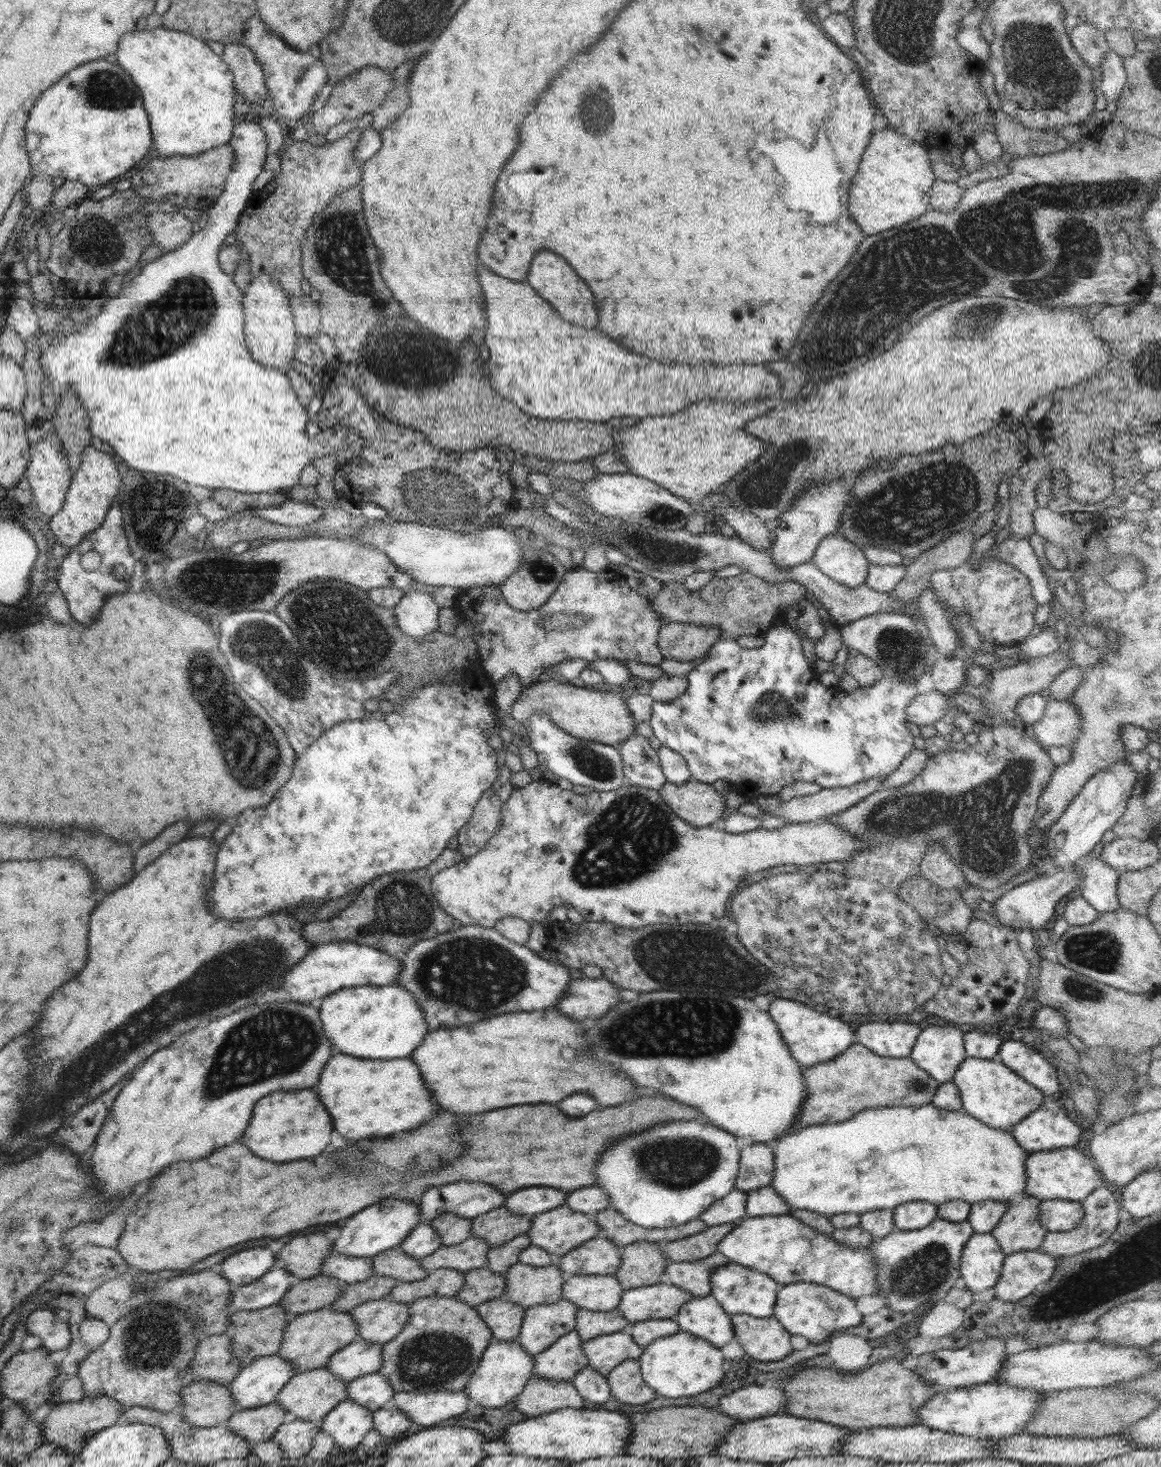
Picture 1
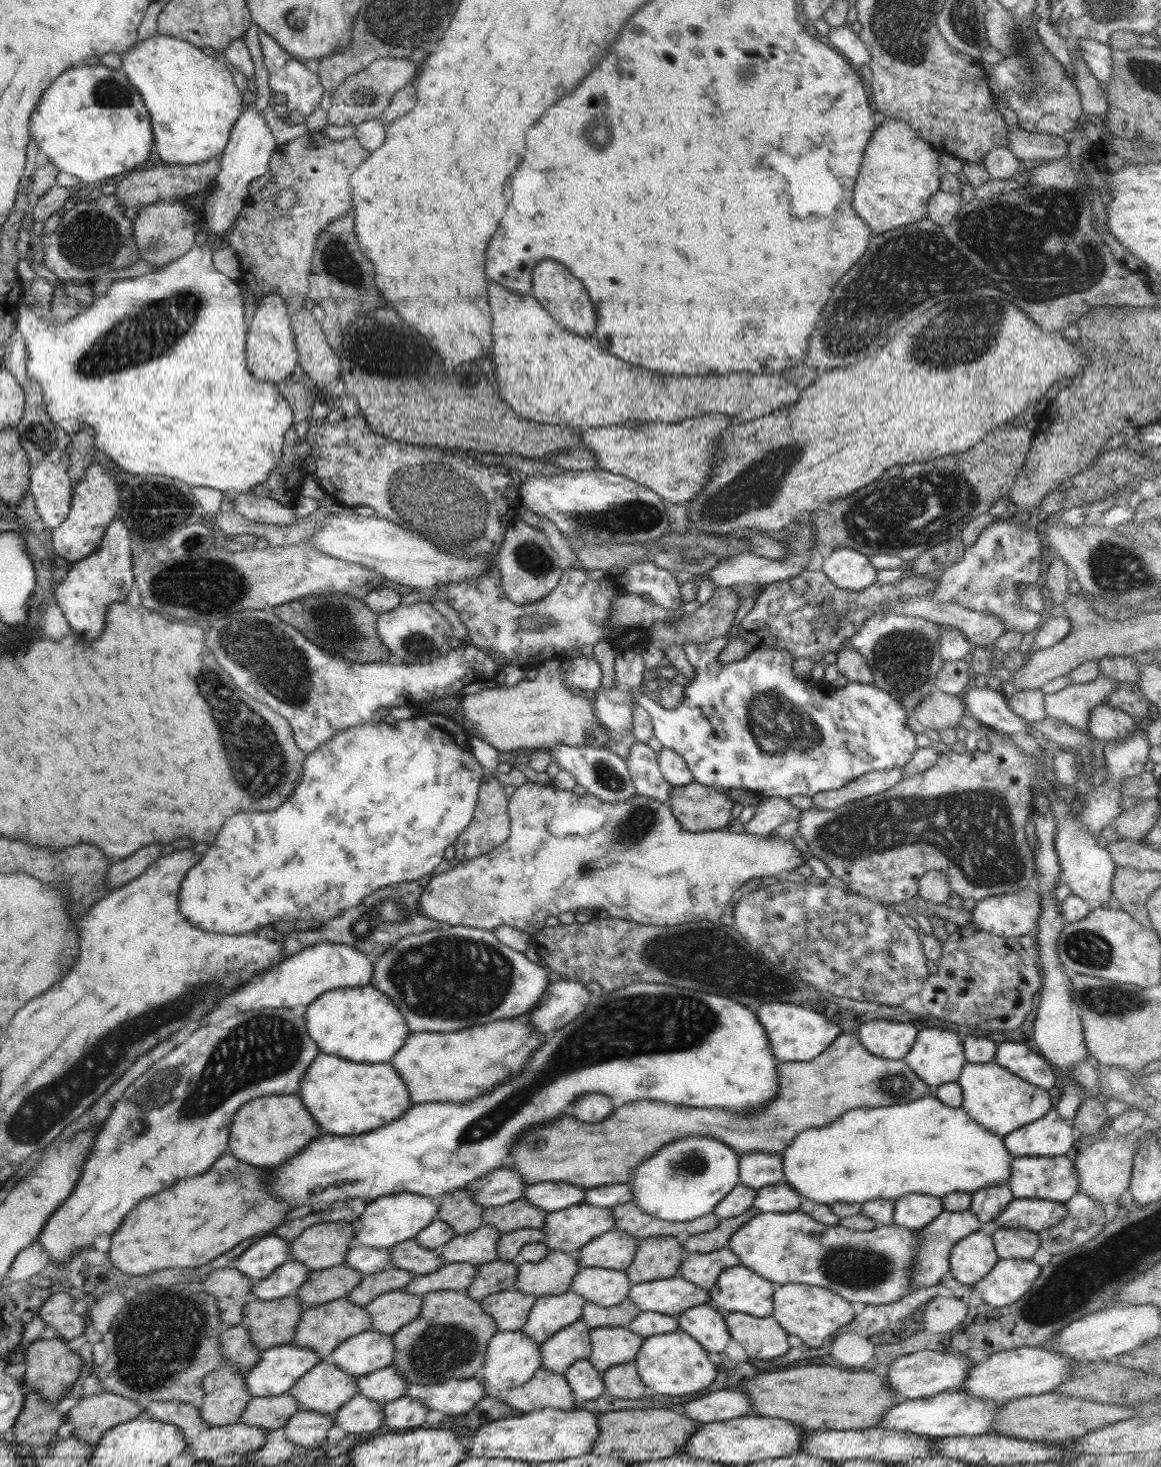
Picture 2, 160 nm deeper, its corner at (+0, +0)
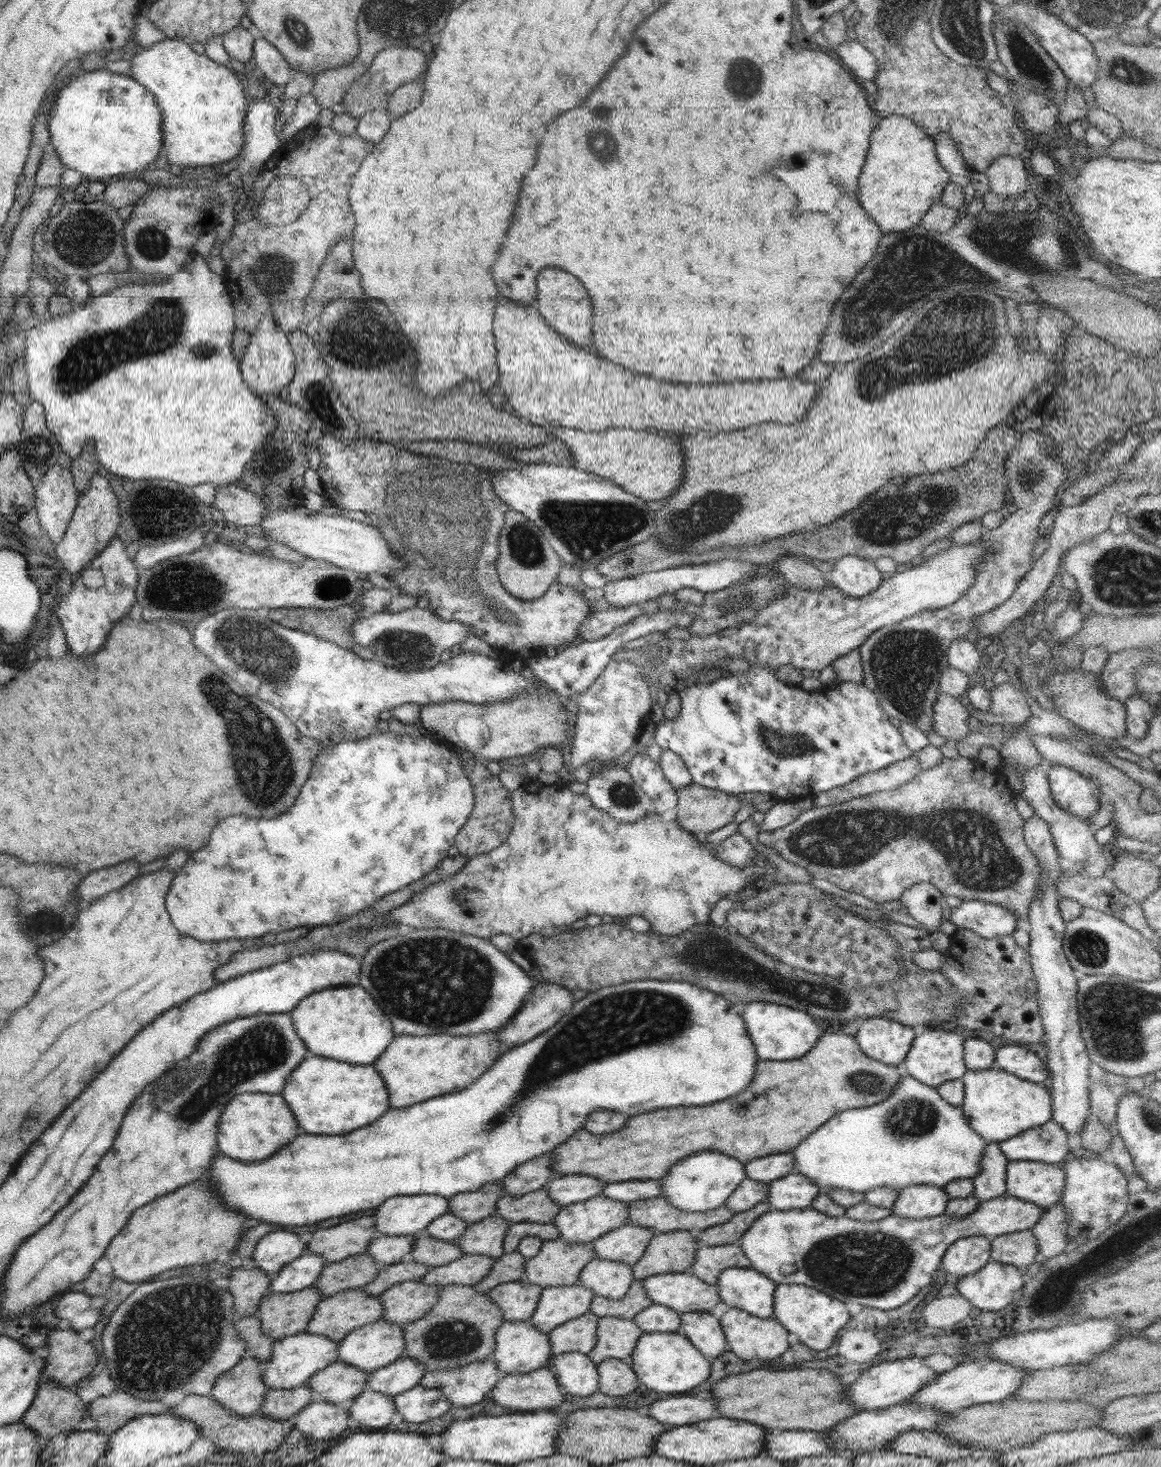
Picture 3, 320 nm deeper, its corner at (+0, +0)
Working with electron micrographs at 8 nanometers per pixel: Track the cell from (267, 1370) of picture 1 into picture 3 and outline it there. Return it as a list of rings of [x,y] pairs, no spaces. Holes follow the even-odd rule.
[[[298,1333],[273,1342],[272,1358],[268,1361],[261,1361],[262,1382],[264,1382],[264,1386],[268,1386],[272,1390],[290,1390],[302,1387],[308,1384],[310,1378],[318,1370],[322,1370],[338,1360],[338,1343],[332,1342],[324,1336],[318,1336],[318,1334]]]

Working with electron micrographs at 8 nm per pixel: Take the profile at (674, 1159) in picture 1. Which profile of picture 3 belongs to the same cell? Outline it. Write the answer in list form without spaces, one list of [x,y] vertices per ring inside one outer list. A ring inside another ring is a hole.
[[[701,1150],[678,1162],[675,1162],[664,1178],[658,1180],[663,1184],[660,1197],[664,1197],[681,1211],[704,1212],[714,1210],[727,1204],[728,1198],[736,1187],[746,1178],[745,1165],[739,1160],[716,1152],[715,1150]]]

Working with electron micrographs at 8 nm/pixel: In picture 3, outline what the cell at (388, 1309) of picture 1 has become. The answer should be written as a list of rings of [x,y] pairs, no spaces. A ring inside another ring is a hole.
[[[406,1281],[388,1287],[378,1296],[384,1307],[382,1319],[400,1327],[424,1319],[438,1302],[440,1290],[438,1285],[427,1285],[422,1281]]]

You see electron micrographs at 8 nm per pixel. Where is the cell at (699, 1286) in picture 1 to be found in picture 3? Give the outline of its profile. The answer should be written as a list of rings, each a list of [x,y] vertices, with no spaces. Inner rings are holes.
[[[738,1242],[720,1246],[708,1246],[704,1243],[698,1243],[696,1260],[691,1272],[702,1282],[716,1285],[719,1274],[723,1270],[732,1267],[748,1268],[750,1266],[751,1262]]]

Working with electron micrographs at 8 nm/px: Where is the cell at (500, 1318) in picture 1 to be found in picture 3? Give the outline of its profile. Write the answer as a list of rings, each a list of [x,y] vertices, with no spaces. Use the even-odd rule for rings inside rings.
[[[528,1280],[505,1282],[491,1288],[487,1295],[500,1307],[505,1321],[528,1322],[544,1288]]]

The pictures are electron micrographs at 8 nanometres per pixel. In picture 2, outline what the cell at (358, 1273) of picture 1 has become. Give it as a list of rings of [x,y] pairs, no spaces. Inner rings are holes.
[[[353,1243],[348,1249],[344,1264],[356,1269],[362,1275],[393,1269],[389,1248],[372,1248]]]

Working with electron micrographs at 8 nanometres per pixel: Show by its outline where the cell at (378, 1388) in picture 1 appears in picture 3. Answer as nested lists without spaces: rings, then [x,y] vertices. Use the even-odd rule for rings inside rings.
[[[403,1356],[368,1374],[367,1388],[393,1397],[419,1385],[424,1370],[419,1360]]]

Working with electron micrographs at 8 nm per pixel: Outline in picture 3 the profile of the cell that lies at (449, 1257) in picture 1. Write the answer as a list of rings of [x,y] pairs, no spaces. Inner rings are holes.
[[[490,1215],[481,1221],[467,1225],[466,1230],[455,1240],[456,1244],[463,1250],[463,1254],[484,1255],[497,1259],[504,1252],[504,1239],[510,1222],[498,1215]]]

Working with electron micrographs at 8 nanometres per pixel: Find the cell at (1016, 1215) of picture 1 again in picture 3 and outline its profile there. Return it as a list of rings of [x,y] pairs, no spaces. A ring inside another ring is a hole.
[[[1028,1229],[991,1238],[990,1252],[990,1261],[1029,1267],[1035,1262],[1039,1248],[1037,1238]]]

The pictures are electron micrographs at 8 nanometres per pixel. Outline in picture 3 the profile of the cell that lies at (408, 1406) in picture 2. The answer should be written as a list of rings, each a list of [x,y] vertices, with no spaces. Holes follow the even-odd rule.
[[[417,1385],[393,1396],[396,1410],[406,1422],[426,1422],[446,1414],[451,1408],[448,1397],[438,1388],[424,1388]]]

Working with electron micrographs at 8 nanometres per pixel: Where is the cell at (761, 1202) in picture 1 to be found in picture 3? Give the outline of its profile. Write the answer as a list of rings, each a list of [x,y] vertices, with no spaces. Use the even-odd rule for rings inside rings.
[[[792,1172],[768,1184],[767,1201],[772,1209],[804,1209],[811,1206],[820,1192],[819,1186],[803,1174]]]

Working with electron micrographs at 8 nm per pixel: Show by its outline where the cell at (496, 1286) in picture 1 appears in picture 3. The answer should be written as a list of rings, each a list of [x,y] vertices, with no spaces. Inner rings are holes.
[[[517,1250],[504,1253],[493,1263],[490,1272],[473,1287],[481,1293],[487,1293],[497,1284],[521,1281],[524,1279],[526,1261],[527,1258],[522,1256]]]

